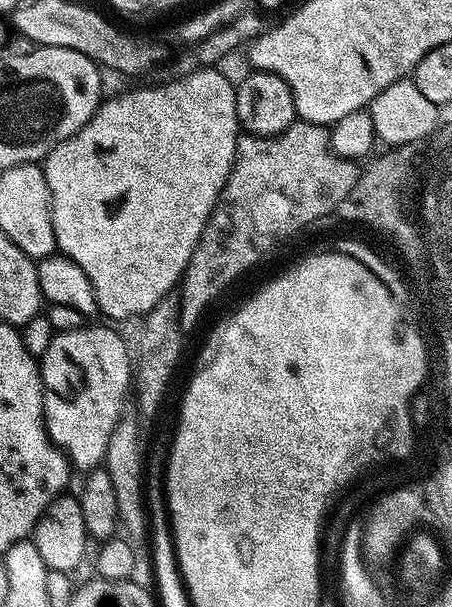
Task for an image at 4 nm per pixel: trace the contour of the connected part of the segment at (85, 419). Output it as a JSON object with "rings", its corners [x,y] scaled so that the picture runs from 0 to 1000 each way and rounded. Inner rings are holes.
{"rings":[[[201,534],[124,549],[117,567],[108,567],[108,580],[100,580],[91,591],[91,614],[95,697],[113,730],[148,750],[148,759],[168,776],[199,778],[212,773],[237,753],[241,718],[274,680],[272,661],[285,656],[285,638],[294,629],[294,583],[285,563],[237,537]]]}

